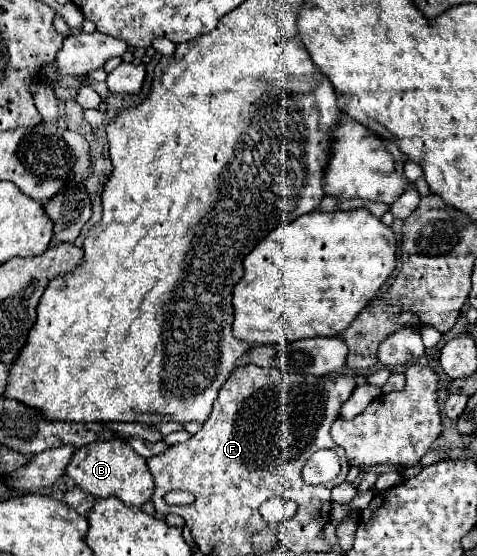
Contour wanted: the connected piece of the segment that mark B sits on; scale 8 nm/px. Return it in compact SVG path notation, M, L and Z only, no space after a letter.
M125 439L113 441L95 441L77 449L73 461L67 467L67 475L75 481L79 489L93 497L119 497L127 507L141 507L143 503L151 501L155 491L153 475L147 469L147 461L137 455Z

